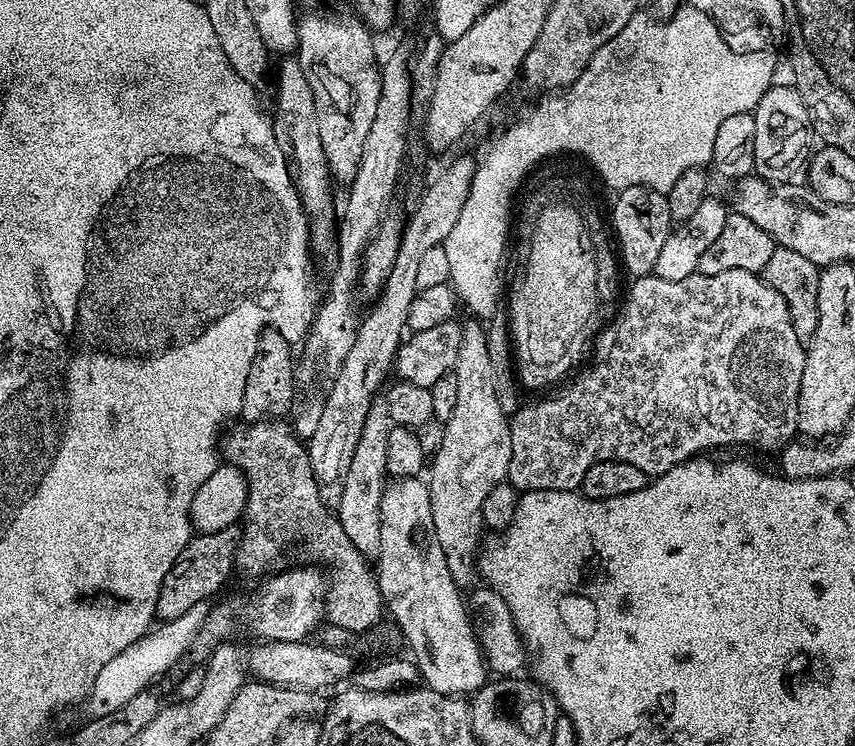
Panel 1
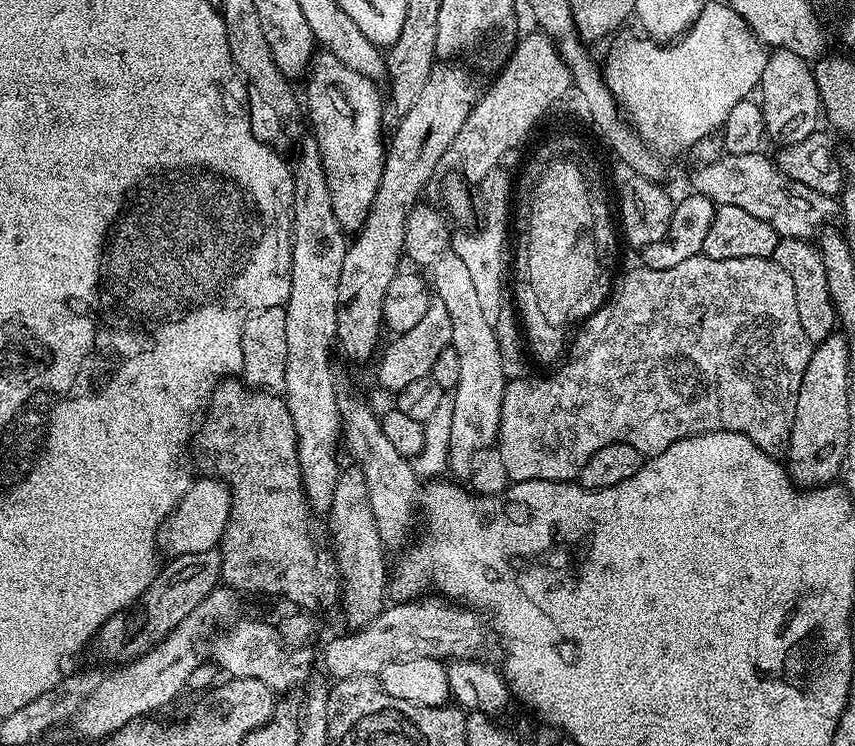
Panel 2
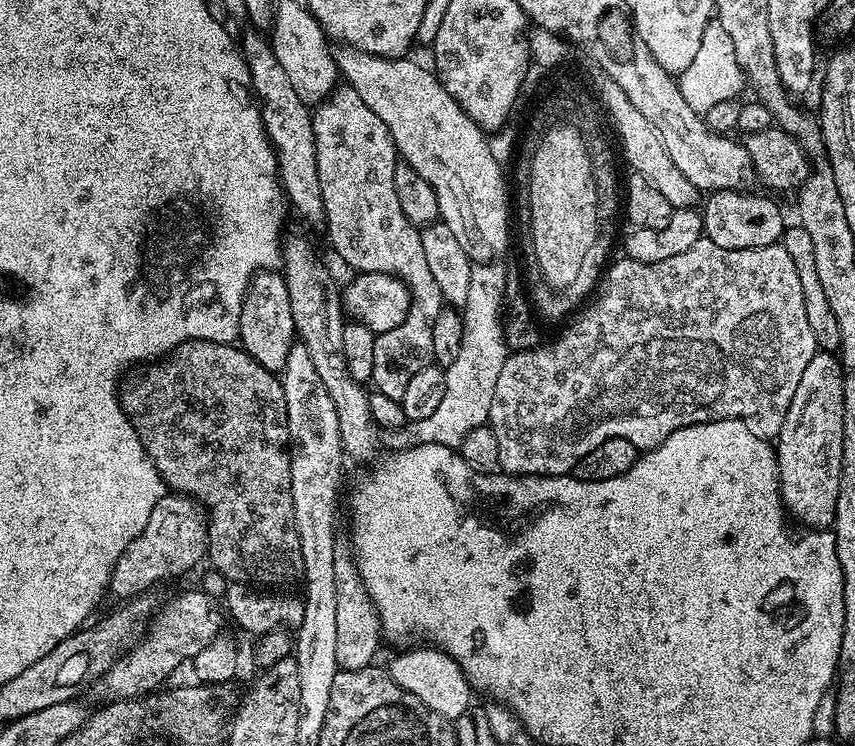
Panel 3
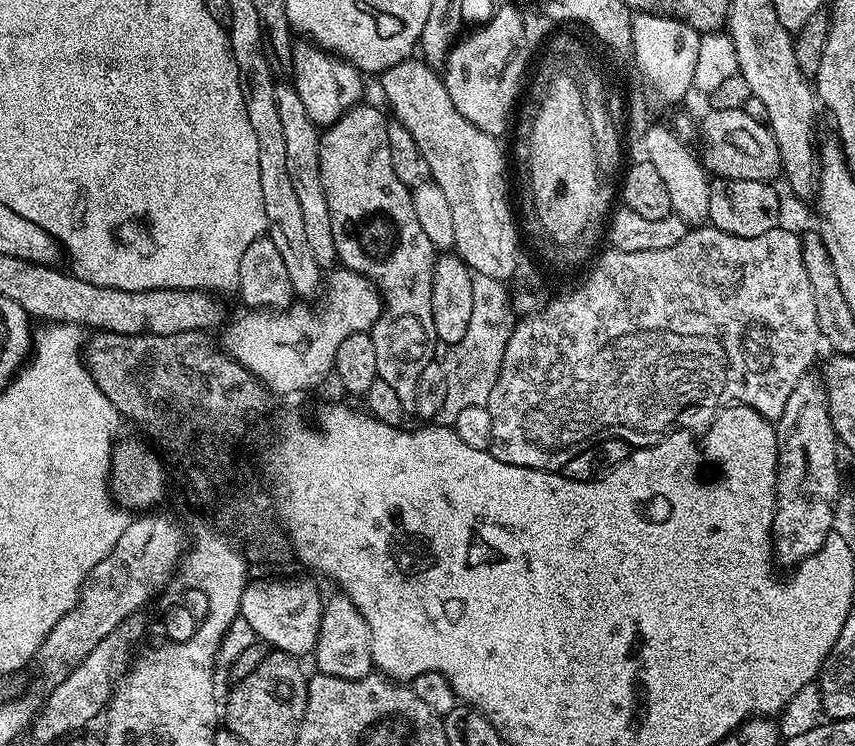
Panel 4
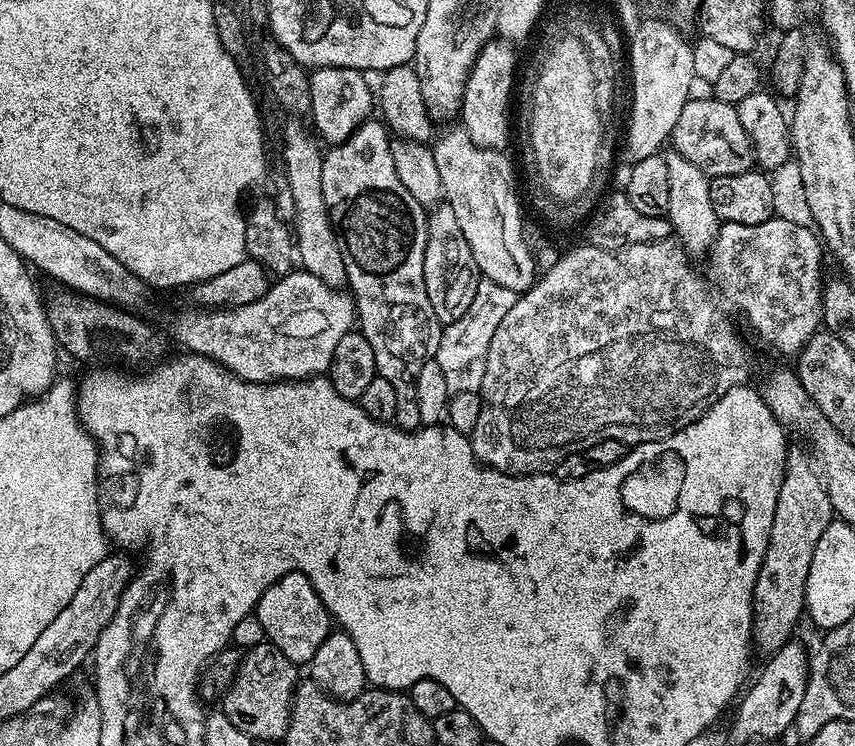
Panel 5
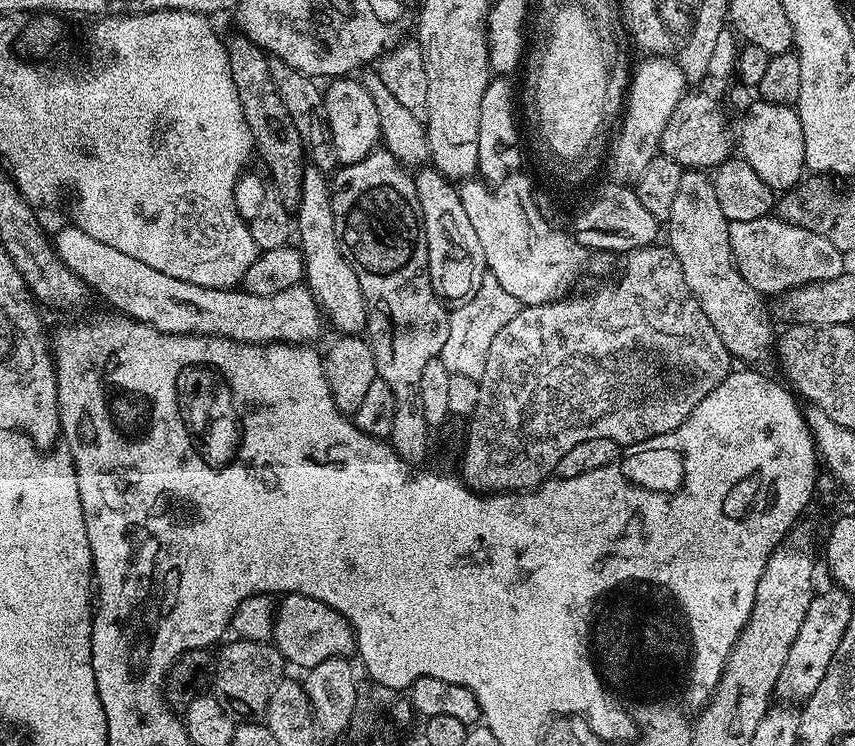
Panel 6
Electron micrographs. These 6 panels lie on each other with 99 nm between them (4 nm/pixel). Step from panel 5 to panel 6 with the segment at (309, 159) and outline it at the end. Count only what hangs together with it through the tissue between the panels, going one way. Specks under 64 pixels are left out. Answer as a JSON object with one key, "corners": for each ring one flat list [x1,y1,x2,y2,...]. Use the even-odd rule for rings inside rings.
{"corners":[[314,166,305,167,302,174,301,202,294,209,294,228,298,233,298,246,304,254,306,284,316,302,322,307,330,324,340,334,360,334,368,327,368,303,359,281,356,265,346,255,339,236,332,209,332,190,329,177]]}

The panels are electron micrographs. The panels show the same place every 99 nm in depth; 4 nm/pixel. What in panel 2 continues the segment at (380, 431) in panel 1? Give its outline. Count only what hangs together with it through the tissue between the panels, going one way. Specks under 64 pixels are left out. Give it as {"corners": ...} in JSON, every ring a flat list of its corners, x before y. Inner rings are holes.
{"corners":[[355,466,345,467,334,486,334,498,330,509,332,516,332,540,336,543,336,564,340,567,342,582,342,604,344,600,344,616,348,619,348,628,361,630,374,622,384,611,384,591,388,588,388,564,384,561,386,545,378,534,378,526,374,522,374,510,370,510,370,490,366,490,366,478,362,470]]}

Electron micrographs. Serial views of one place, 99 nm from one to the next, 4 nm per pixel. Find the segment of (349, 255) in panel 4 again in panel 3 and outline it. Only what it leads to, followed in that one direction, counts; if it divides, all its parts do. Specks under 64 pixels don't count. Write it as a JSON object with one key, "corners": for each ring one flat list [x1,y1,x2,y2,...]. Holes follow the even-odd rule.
{"corners":[[337,86,323,102,315,105,312,112,314,126,314,146,318,162,318,182,322,186,322,202,324,203,324,224,328,228,328,240,332,248,357,273,381,272,396,276,410,290,412,305,402,326,394,326,394,330,386,330,377,335,374,342,374,374,370,384,377,392,389,398,400,400,406,394,406,386,410,386,410,378,418,374,433,359,436,343,434,342,434,320,446,306,442,290,438,290,438,281,426,262,426,254,422,250,421,229,412,224,406,214,402,214,402,205,398,202,398,194,394,186,394,170,398,163,396,143,392,141,390,130,358,98,358,90,347,86]]}

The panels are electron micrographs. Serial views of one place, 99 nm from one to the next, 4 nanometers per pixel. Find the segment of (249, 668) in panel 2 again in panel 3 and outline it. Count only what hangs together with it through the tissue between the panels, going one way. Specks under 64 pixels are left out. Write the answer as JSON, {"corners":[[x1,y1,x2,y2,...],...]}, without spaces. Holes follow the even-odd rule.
{"corners":[[203,590,184,592,168,605,161,607,152,617,143,640,117,660,116,665,99,681,105,701,134,700,141,694,155,692,160,684,184,659,192,662,196,655,221,635,220,612,215,608,213,597]]}

